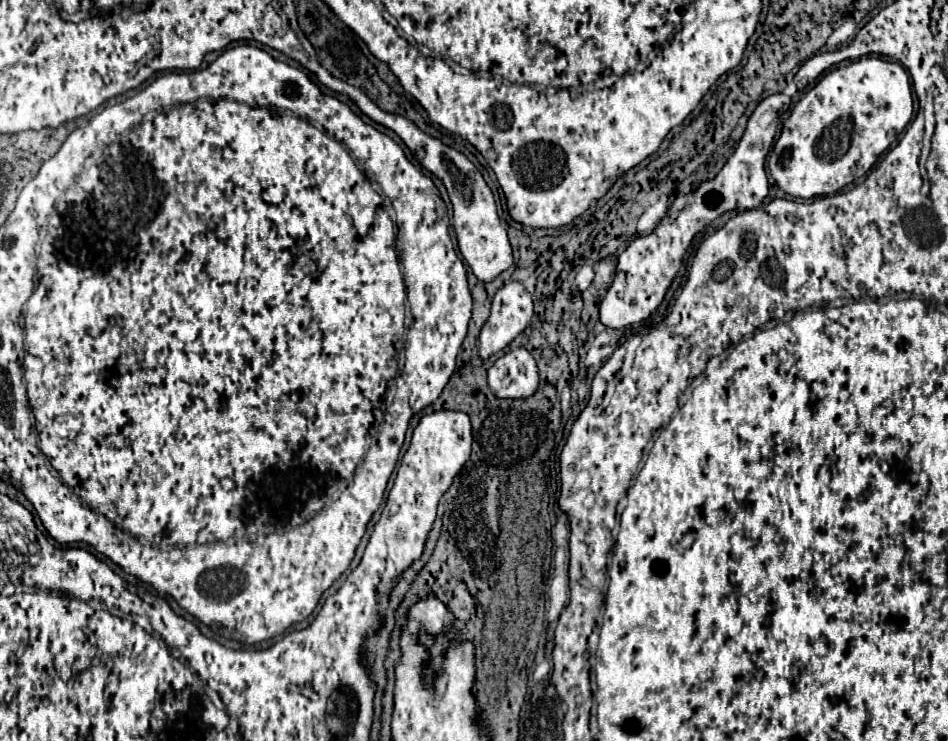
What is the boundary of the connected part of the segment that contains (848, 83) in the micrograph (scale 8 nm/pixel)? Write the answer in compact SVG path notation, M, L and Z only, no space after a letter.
M872 54L826 73L804 99L796 103L782 125L782 133L770 151L768 169L776 185L796 199L832 195L864 177L878 157L896 141L912 119L912 89L900 63Z

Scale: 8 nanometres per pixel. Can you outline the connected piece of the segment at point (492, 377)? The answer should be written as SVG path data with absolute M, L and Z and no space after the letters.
M524 347L502 355L488 369L488 387L498 399L528 399L536 393L538 381L536 361Z

